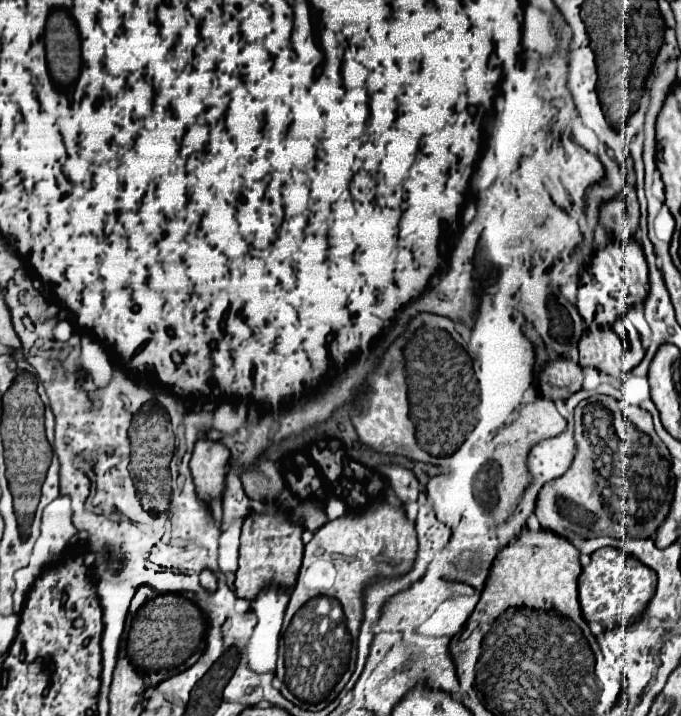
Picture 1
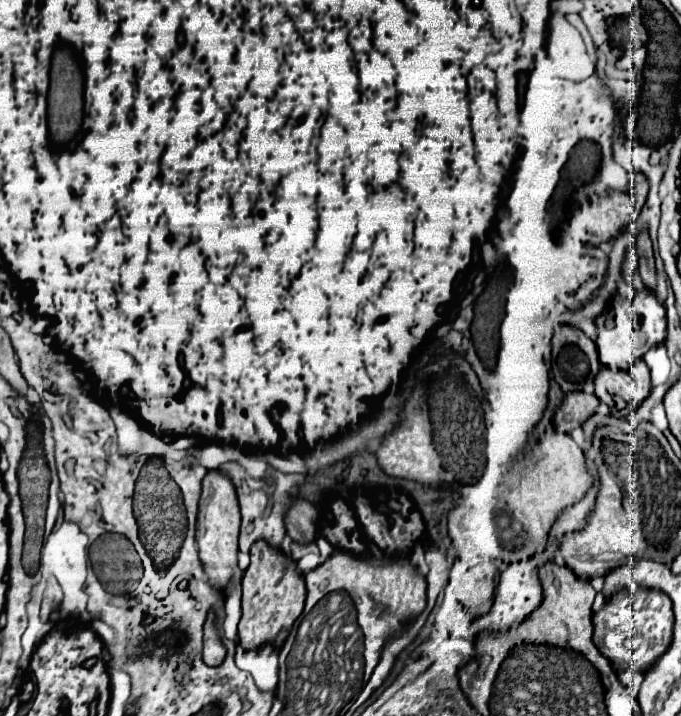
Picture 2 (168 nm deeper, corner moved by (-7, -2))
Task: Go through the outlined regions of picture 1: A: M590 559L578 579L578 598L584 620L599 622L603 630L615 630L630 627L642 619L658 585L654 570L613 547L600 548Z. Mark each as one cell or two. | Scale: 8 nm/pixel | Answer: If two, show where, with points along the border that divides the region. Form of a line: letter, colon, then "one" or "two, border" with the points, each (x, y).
A: one

